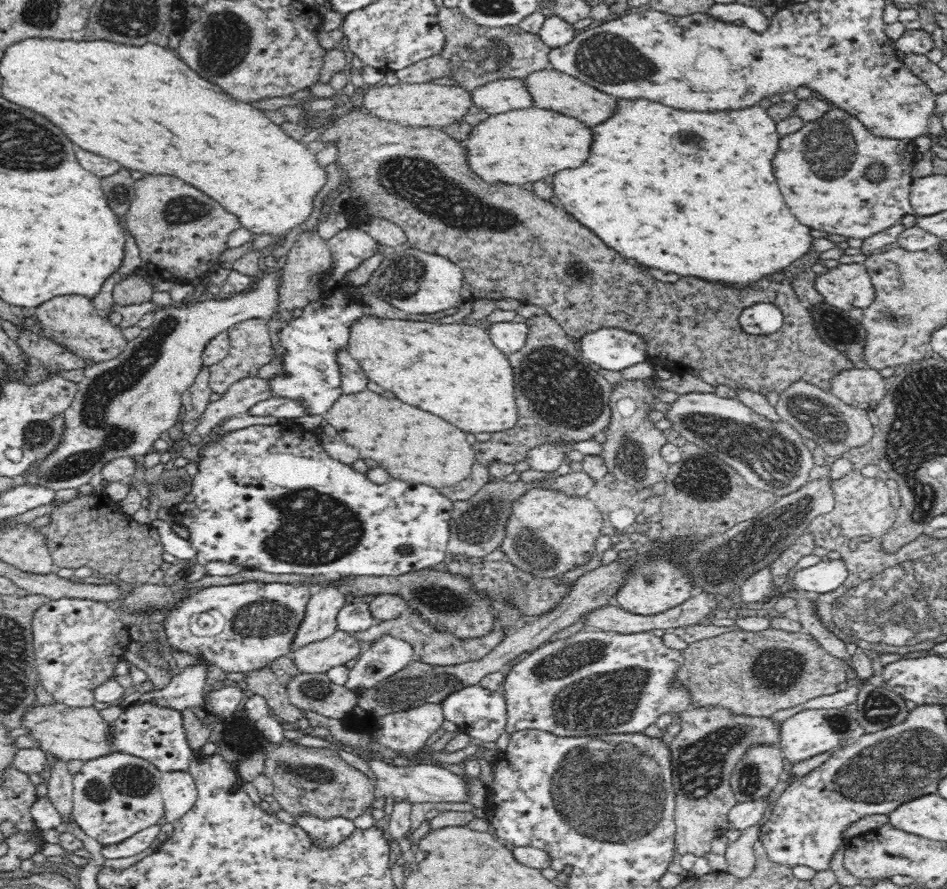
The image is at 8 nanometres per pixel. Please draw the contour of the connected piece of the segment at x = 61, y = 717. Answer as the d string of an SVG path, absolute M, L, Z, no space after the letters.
M36 703L23 714L21 726L31 730L27 735L38 741L38 746L44 753L66 762L71 760L88 762L100 756L118 753L113 750L111 742L110 720L102 718L93 706L72 708L62 703L48 706Z

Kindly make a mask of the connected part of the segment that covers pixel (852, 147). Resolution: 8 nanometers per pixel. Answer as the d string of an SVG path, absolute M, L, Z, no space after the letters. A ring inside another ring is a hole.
M832 107L819 119L805 122L804 126L780 138L780 150L774 158L774 176L780 184L780 192L786 198L792 214L814 230L824 230L828 234L838 234L846 238L870 238L900 221L906 214L913 214L909 201L910 187L913 181L914 156L917 153L912 139L887 139L872 135L860 120L845 110ZM870 164L883 164L883 179L872 181L866 177Z

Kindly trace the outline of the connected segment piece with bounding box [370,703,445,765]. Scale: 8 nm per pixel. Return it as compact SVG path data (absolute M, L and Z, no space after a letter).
M424 703L406 711L390 713L373 719L374 732L370 735L380 744L399 753L398 757L406 757L415 765L423 762L417 757L418 753L422 751L421 748L426 744L430 735L436 732L444 721L443 708L438 703Z

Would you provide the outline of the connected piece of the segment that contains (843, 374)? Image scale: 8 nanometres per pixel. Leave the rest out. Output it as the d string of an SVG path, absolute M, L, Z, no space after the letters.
M873 368L840 371L831 378L830 388L844 403L867 412L874 410L887 391L884 377Z

